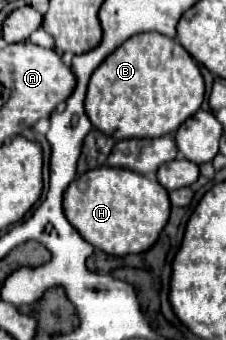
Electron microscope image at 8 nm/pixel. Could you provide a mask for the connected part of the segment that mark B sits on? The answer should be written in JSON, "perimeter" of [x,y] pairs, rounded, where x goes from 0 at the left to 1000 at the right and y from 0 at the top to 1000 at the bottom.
{"perimeter":[[[619,97],[531,132],[398,226],[381,332],[425,379],[531,409],[708,403],[770,391],[903,297],[903,232],[876,185],[761,109]]]}

